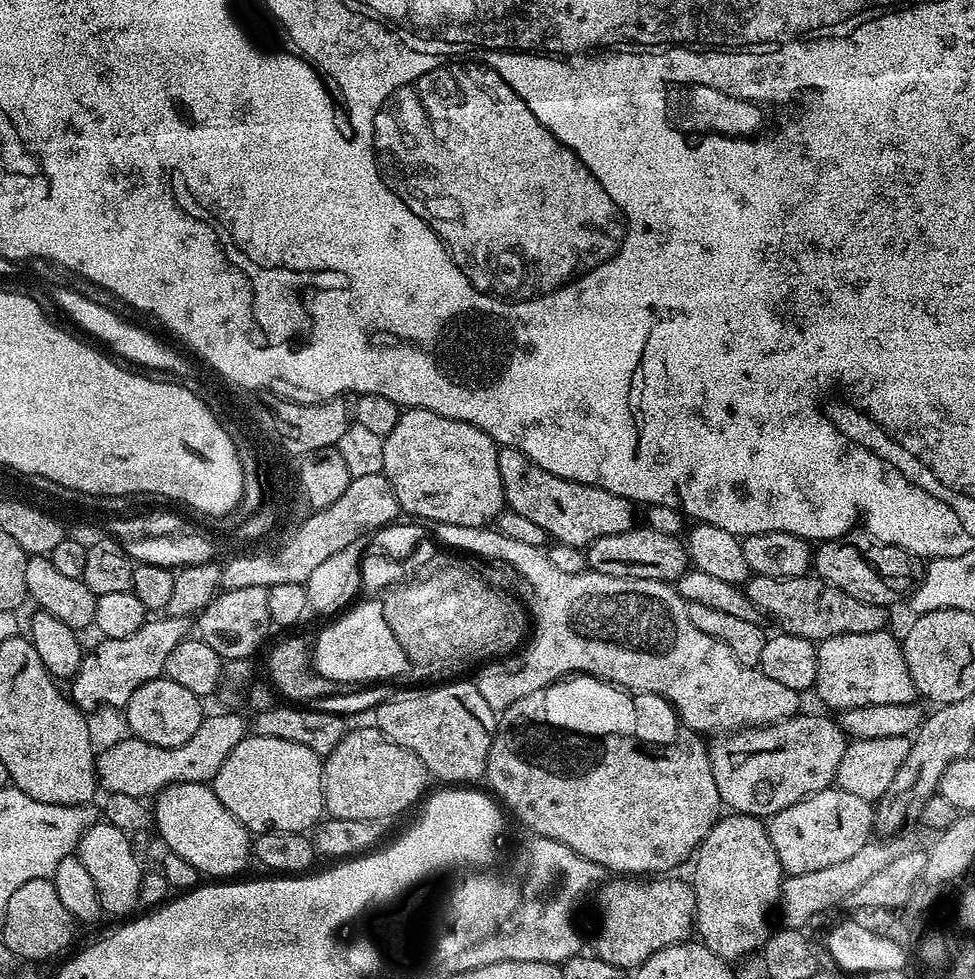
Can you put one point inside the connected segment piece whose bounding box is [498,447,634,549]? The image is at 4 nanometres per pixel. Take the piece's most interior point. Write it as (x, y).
(573, 513)

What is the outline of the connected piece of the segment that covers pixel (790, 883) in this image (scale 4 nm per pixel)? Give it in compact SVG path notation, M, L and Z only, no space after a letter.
M897 835L895 838L884 838L888 840L879 840L873 838L858 850L858 854L853 854L851 858L846 858L843 862L838 862L838 866L825 866L823 870L810 870L810 874L785 875L784 885L780 888L780 903L778 912L784 915L782 921L785 928L807 929L807 924L815 916L820 916L823 912L828 912L831 908L840 908L854 890L859 890L868 879L878 870L890 866L894 858L902 854L913 851L914 844L908 836Z

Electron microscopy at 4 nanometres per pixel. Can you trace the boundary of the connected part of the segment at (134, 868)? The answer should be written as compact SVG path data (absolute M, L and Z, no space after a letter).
M97 822L86 830L86 834L82 834L80 844L74 853L82 862L82 866L86 866L90 878L94 878L94 886L100 895L101 909L107 915L109 912L112 916L127 917L135 913L135 908L140 904L138 886L142 867L140 868L140 860L128 840L131 840L129 833L107 822Z

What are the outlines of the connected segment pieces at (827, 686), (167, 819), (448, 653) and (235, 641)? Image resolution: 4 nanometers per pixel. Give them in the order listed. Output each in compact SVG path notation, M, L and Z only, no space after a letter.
M881 630L870 634L842 634L816 644L818 674L814 692L828 708L843 710L858 706L911 704L918 693L906 666L901 641Z
M182 782L163 788L154 797L154 828L164 839L164 848L186 858L208 878L236 878L250 864L250 832L214 794L207 783Z
M438 552L417 569L418 576L394 584L383 595L383 616L414 668L426 672L456 672L467 665L511 653L527 637L530 624L525 607L523 610L514 597L490 586L466 560L469 559Z
M262 586L223 589L198 613L199 639L204 640L206 646L210 646L210 650L217 652L225 661L255 657L272 624L267 596L268 589Z

